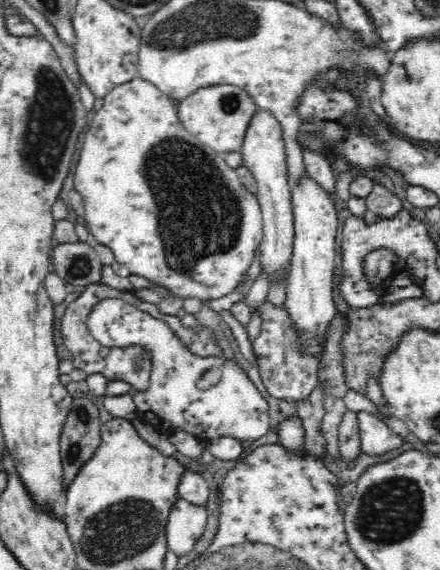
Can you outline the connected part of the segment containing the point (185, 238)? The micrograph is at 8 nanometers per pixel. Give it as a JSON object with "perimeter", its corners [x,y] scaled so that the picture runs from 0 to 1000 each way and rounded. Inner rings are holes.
{"perimeter":[[[302,139],[302,142],[293,142],[293,146],[284,146],[270,153],[261,153],[257,160],[252,160],[245,167],[239,167],[234,172],[234,184],[230,191],[216,196],[216,204],[207,209],[207,216],[202,219],[202,228],[193,233],[193,244],[189,244],[189,256],[184,258],[184,268],[180,268],[180,282],[175,282],[175,293],[170,293],[170,309],[168,309],[168,332],[175,333],[189,347],[191,353],[191,382],[198,388],[195,396],[198,402],[207,407],[207,412],[220,419],[225,428],[241,430],[252,437],[259,444],[259,456],[277,461],[289,468],[293,479],[302,482],[318,482],[320,486],[330,486],[341,491],[348,498],[357,498],[377,505],[386,511],[389,518],[405,519],[411,526],[420,526],[425,523],[445,523],[448,526],[457,526],[461,532],[475,526],[500,525],[518,516],[525,516],[530,509],[545,500],[555,481],[561,477],[561,472],[570,465],[575,453],[580,451],[580,440],[591,433],[591,426],[598,416],[595,404],[595,374],[591,368],[591,356],[580,344],[577,337],[568,337],[543,314],[543,305],[511,284],[507,277],[507,270],[491,268],[477,258],[461,254],[439,235],[430,233],[402,205],[402,186],[375,163],[368,163],[348,146],[330,142],[330,139]]]}

